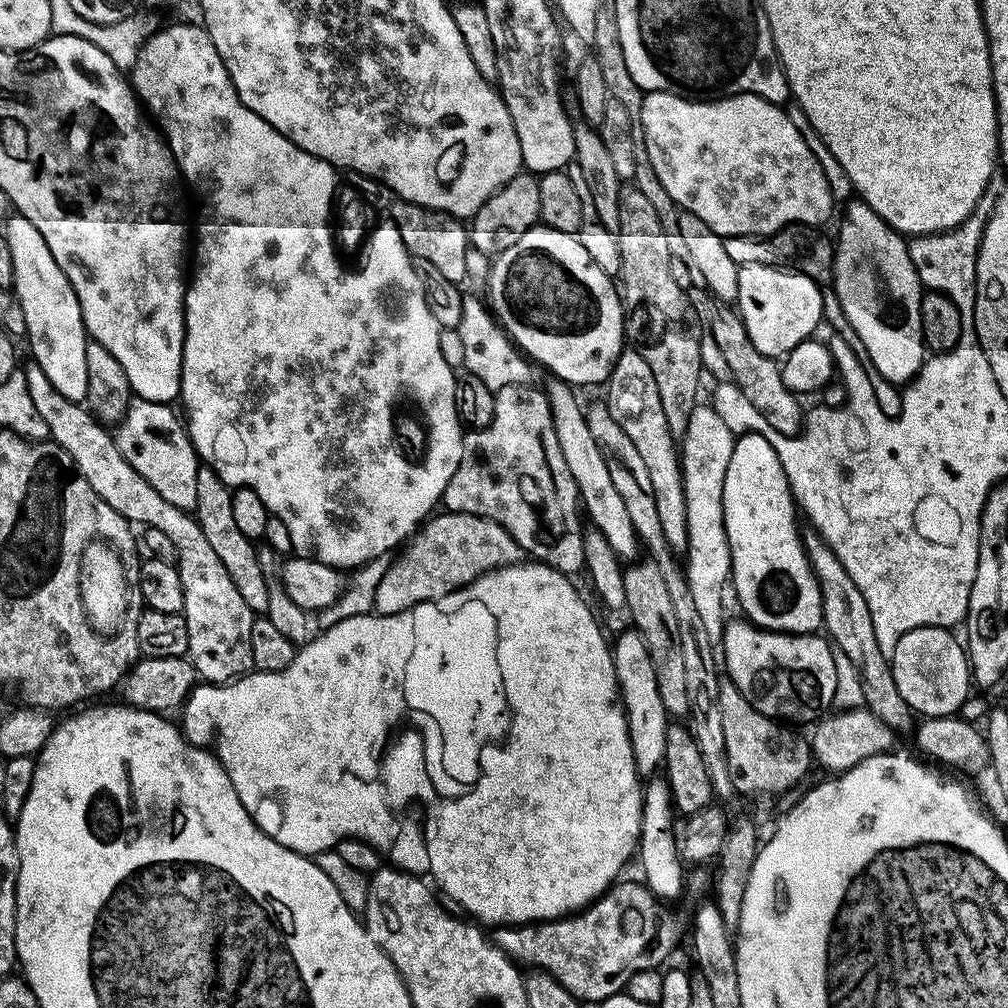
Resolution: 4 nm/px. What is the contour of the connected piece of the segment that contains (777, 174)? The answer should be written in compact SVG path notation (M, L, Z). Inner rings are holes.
M650 92L644 98L644 111L645 137L648 140L650 163L658 176L658 180L666 188L666 193L669 194L678 209L693 212L698 218L702 218L702 222L706 222L706 226L710 226L710 230L714 230L719 236L772 238L783 233L789 226L816 226L812 224L824 224L831 218L834 199L830 182L827 181L820 161L812 153L805 134L800 133L799 126L784 113L785 109L781 105L771 104L769 100L750 94L702 100L687 96L675 96L669 92Z

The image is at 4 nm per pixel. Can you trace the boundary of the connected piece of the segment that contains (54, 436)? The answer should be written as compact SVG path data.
M28 362L28 365L23 365L22 371L30 398L34 406L38 406L38 414L42 414L42 419L46 421L49 437L70 454L82 478L90 482L90 490L94 490L94 494L98 494L133 525L157 527L174 542L174 549L177 550L175 565L180 569L184 591L182 615L189 631L186 656L195 666L197 677L209 684L226 684L247 676L253 671L250 630L254 614L250 606L246 606L242 594L238 594L230 574L226 574L226 566L222 566L218 554L214 554L195 517L166 502L122 456L113 440L113 433L83 403L58 394L50 378L46 378L46 370L42 370L42 366Z

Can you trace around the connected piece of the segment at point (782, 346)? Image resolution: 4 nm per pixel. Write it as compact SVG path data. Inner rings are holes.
M742 264L738 270L738 292L744 292L744 308L739 316L746 334L757 350L766 356L783 358L794 346L809 339L824 320L820 285L795 270L766 264Z

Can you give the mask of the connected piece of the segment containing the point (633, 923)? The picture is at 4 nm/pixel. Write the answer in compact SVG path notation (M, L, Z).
M632 880L626 881L625 884L620 883L613 883L604 895L581 911L573 912L559 920L500 926L493 931L496 933L491 933L490 939L517 965L529 964L529 969L552 976L575 1000L589 1000L592 1006L599 1005L602 1000L621 995L630 974L647 968L660 968L676 944L676 926L670 920L664 920L660 924L661 905L651 890L643 883L635 884Z

